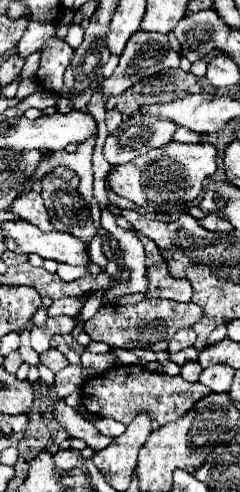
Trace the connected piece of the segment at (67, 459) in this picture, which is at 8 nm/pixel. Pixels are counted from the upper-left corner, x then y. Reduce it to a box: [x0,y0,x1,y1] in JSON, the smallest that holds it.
[53,449,79,469]

